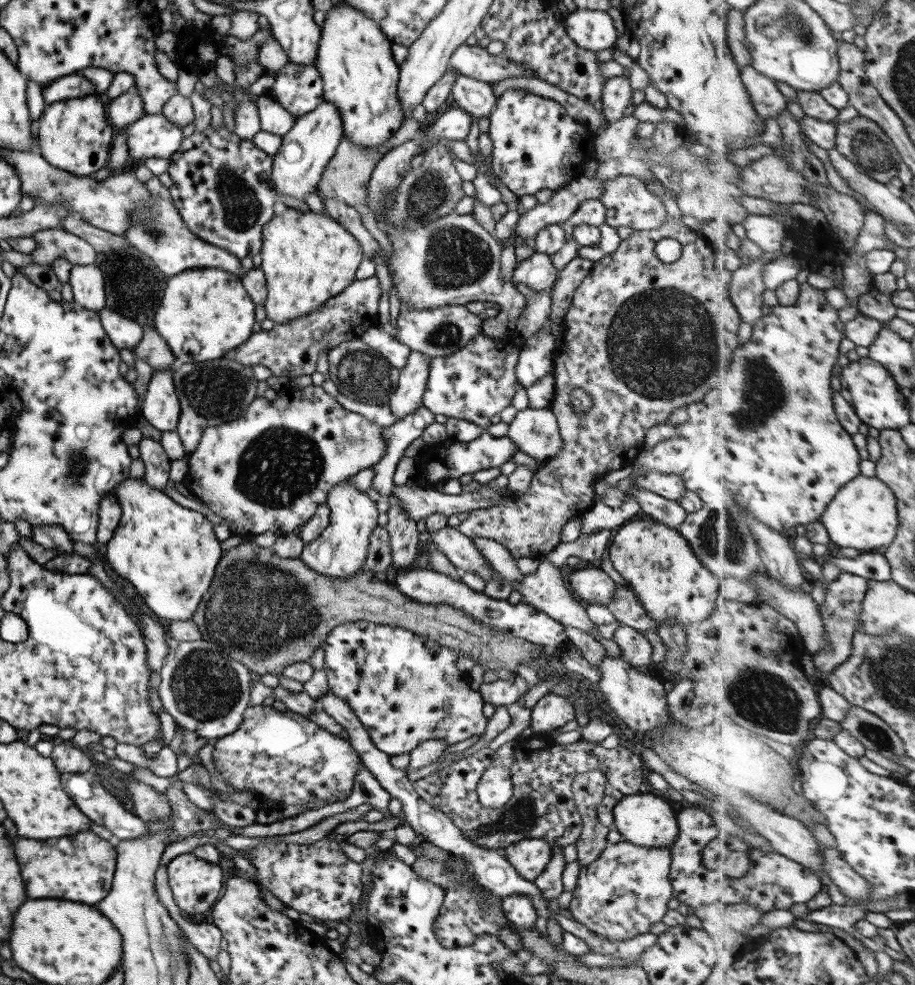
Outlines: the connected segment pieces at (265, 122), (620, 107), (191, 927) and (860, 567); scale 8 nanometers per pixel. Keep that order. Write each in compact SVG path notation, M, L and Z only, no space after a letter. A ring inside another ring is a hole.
M270 92L258 96L256 105L258 106L261 130L264 132L283 137L296 122L296 118L288 110L284 110Z
M624 76L612 77L606 80L601 101L603 113L609 123L620 120L634 108L632 91L630 80Z
M184 923L183 932L191 944L208 957L208 960L216 960L222 944L222 933L214 923Z
M864 552L855 558L834 557L832 560L842 572L850 572L870 581L889 581L893 578L893 566L885 554Z

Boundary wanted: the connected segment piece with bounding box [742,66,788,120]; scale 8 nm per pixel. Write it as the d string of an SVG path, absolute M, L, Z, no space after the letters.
M754 66L744 67L742 74L758 112L765 119L780 120L782 113L788 109L788 99L780 92L776 80L764 75Z

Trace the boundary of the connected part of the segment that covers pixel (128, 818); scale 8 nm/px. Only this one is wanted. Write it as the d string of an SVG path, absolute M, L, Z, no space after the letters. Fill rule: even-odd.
M88 772L88 774L62 774L60 778L62 778L62 788L68 792L68 796L80 808L80 812L84 812L84 816L88 816L92 822L105 826L106 830L112 832L114 839L119 841L134 840L134 838L146 836L146 823L134 812L125 810L122 802L118 800L119 798L108 792L99 779L92 775L92 772Z

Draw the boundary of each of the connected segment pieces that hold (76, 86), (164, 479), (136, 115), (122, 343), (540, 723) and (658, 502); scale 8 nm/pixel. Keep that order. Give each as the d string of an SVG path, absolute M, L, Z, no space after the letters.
M79 73L60 76L42 89L42 96L47 105L62 99L94 94L98 94L96 88Z
M143 436L139 446L140 457L146 466L144 481L154 489L166 490L169 481L171 458L160 441Z
M134 84L124 94L107 102L106 108L109 122L117 131L145 115L142 96L138 94L138 88Z
M106 306L99 312L99 317L108 339L115 347L132 350L142 340L145 329L132 319L106 310Z
M547 693L532 709L531 722L533 733L544 736L550 729L560 728L574 720L575 709L566 697Z
M632 486L630 493L638 499L642 512L645 512L648 518L654 519L658 523L676 529L687 517L687 512L678 504L678 501L664 498L664 496L648 492L648 490L637 486Z

